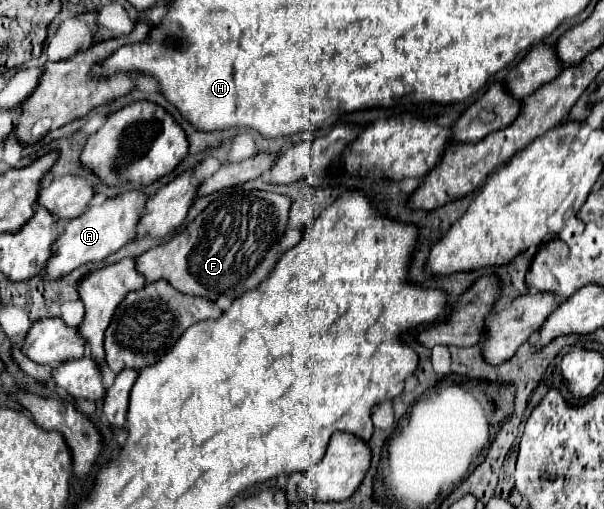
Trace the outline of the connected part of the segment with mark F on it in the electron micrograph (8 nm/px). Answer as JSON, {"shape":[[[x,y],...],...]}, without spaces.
{"shape":[[[235,189],[225,193],[209,203],[185,231],[137,257],[137,271],[147,283],[165,279],[185,295],[211,301],[217,301],[219,295],[235,299],[257,287],[275,267],[279,243],[285,235],[289,205],[291,201],[285,195],[269,191]]]}

